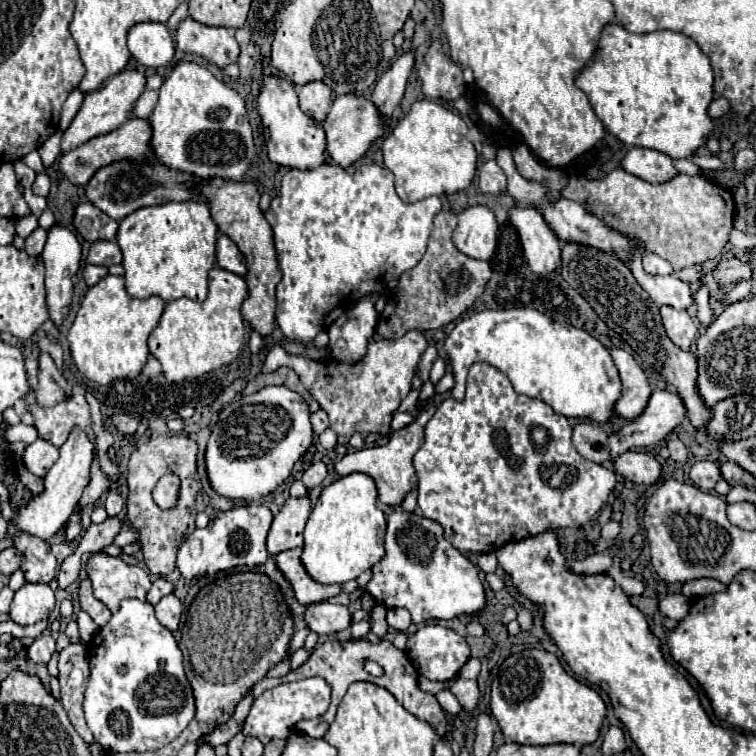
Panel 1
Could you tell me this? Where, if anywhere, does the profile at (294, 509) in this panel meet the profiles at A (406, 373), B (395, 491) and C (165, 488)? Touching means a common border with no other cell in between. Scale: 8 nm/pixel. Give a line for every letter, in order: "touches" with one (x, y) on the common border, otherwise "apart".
A: apart
B: apart
C: apart

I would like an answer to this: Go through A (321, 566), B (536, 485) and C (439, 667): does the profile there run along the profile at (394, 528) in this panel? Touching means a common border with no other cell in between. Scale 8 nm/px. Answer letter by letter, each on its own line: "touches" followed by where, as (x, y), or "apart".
A: touches (383, 542)
B: touches (443, 533)
C: touches (426, 622)

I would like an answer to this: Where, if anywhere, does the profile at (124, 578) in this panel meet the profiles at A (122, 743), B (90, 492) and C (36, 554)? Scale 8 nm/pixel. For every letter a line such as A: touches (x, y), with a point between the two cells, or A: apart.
A: touches (128, 598)
B: apart
C: apart

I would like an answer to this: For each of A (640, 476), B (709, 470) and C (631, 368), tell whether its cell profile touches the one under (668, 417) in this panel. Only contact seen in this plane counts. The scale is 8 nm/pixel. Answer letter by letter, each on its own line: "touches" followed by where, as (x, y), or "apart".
A: touches (620, 454)
B: apart
C: touches (644, 408)

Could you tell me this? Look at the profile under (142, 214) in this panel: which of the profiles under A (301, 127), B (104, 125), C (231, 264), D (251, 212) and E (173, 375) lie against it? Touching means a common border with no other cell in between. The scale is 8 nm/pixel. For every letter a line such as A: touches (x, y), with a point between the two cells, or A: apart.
A: apart
B: apart
C: touches (215, 249)
D: touches (212, 217)
E: touches (195, 299)

